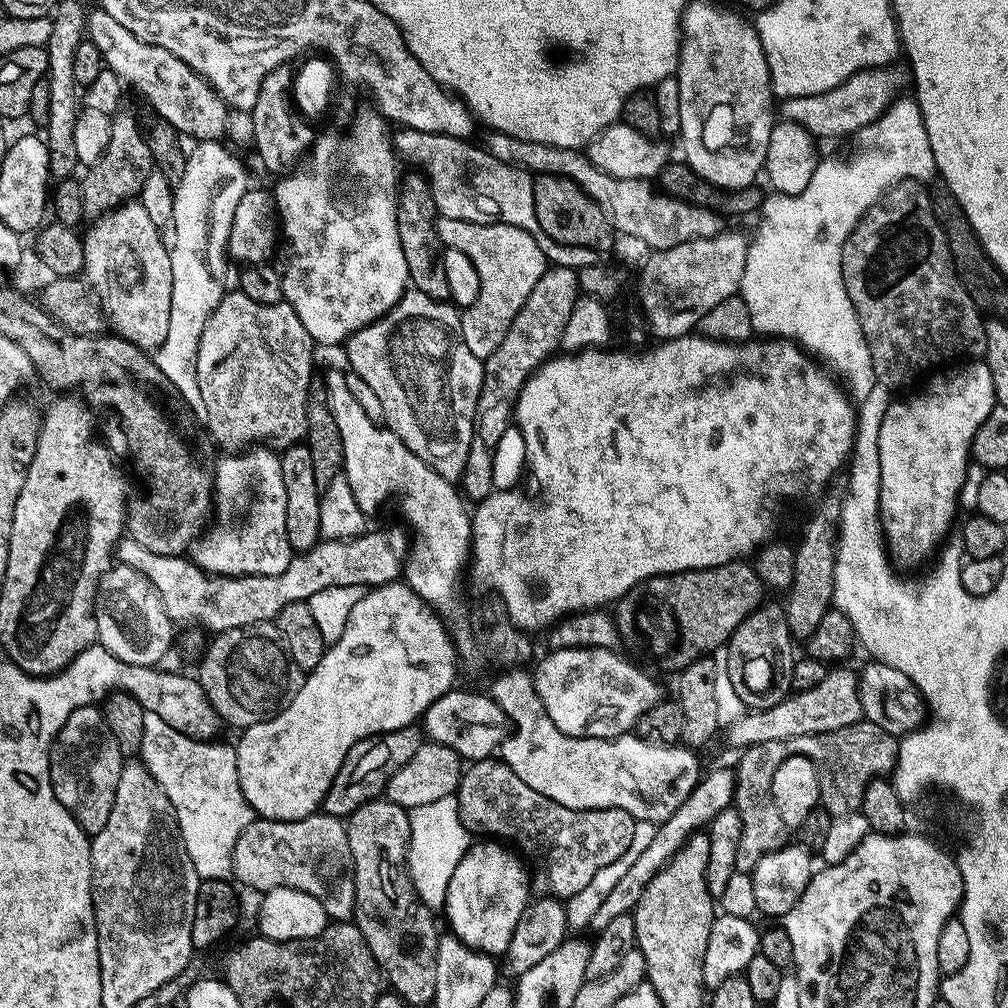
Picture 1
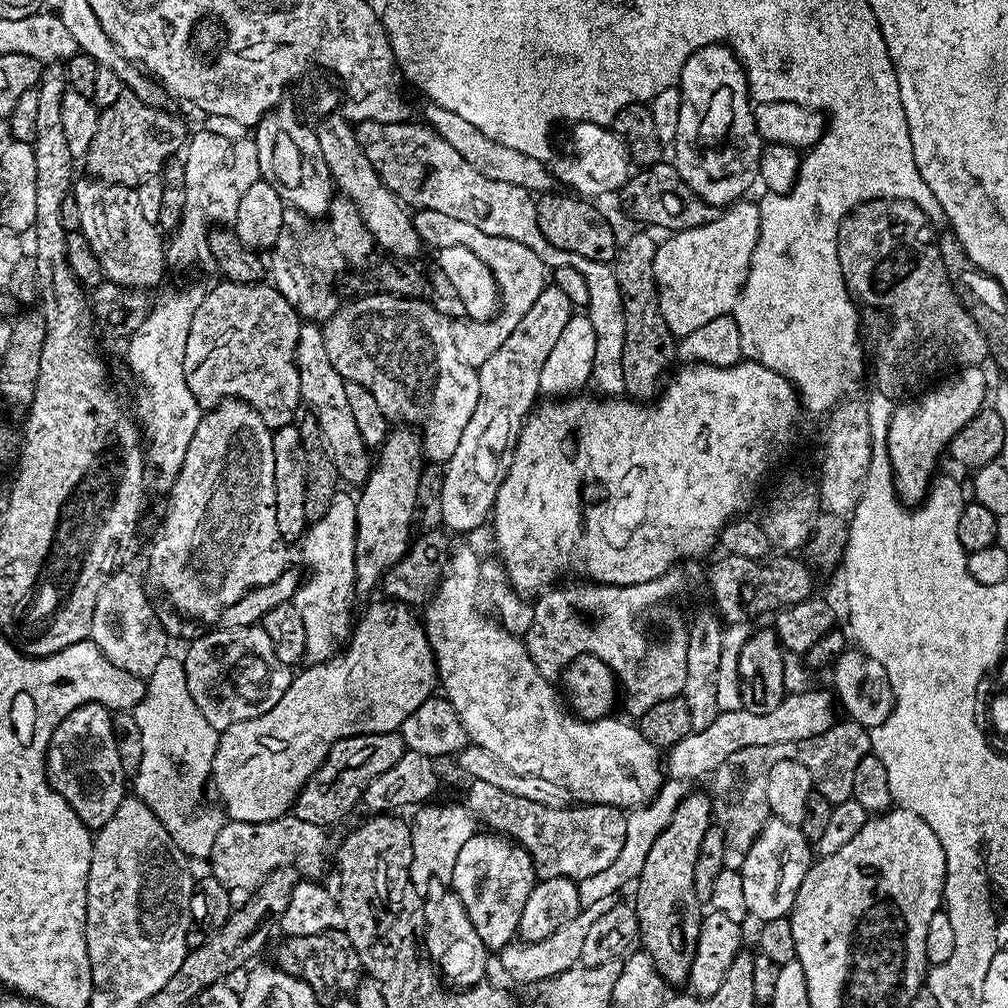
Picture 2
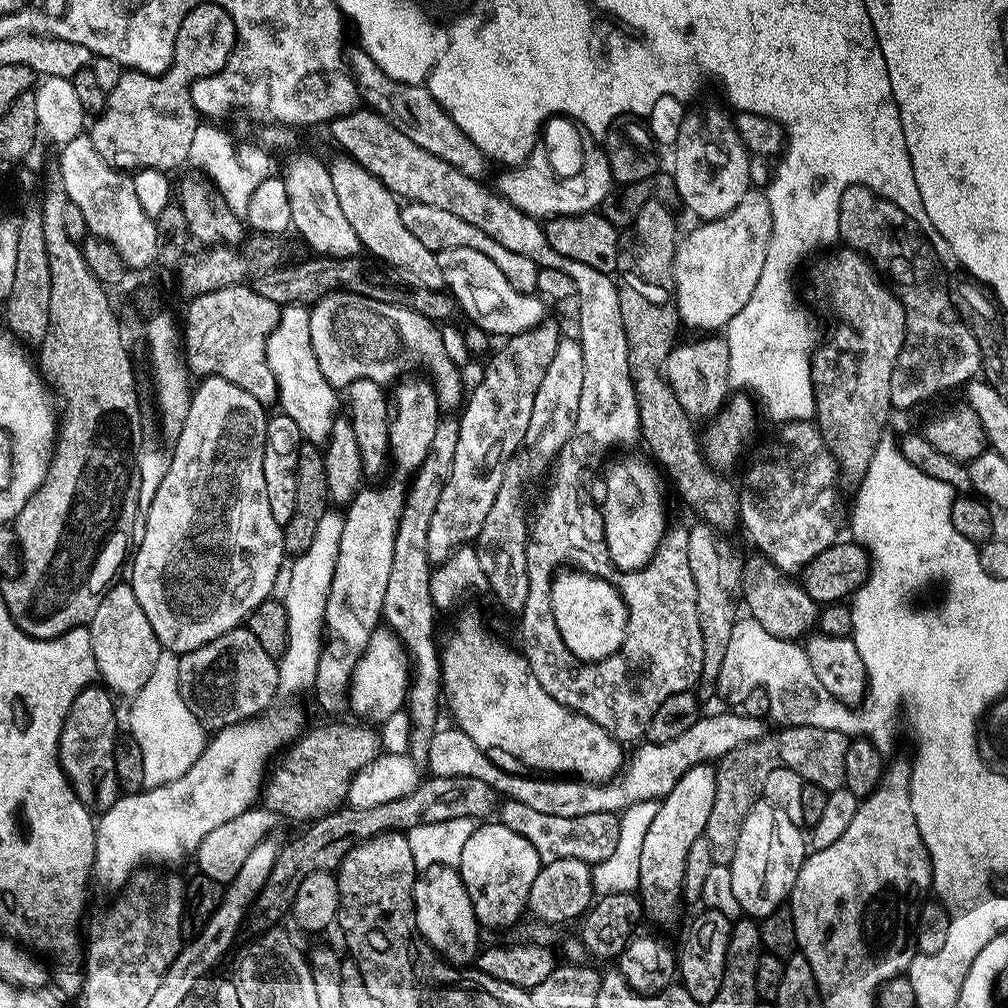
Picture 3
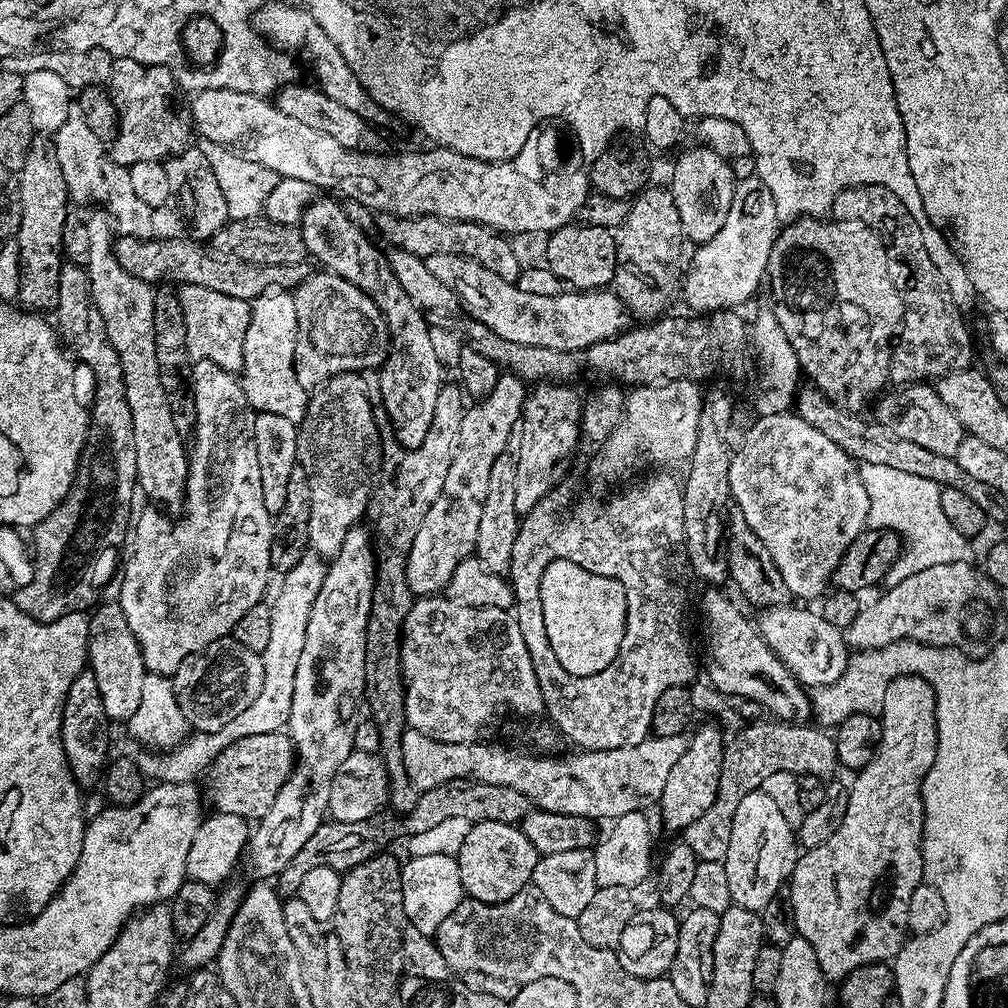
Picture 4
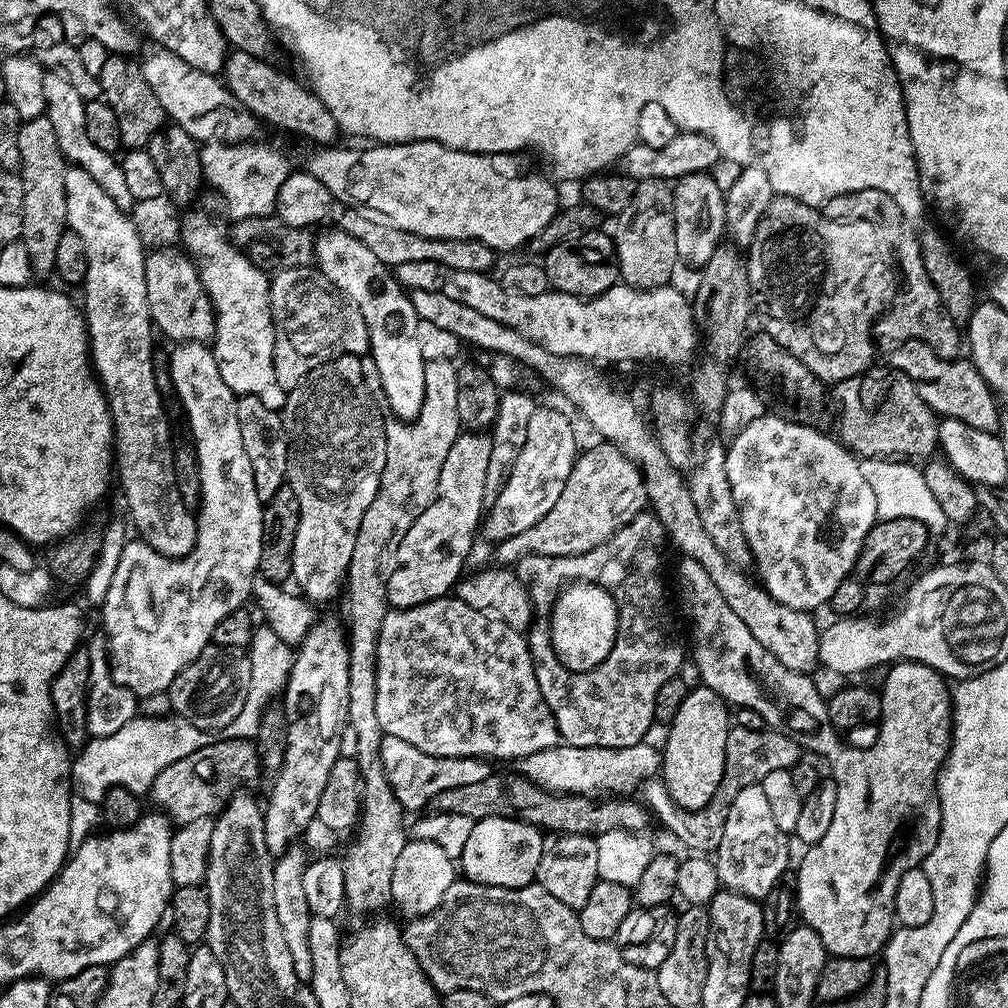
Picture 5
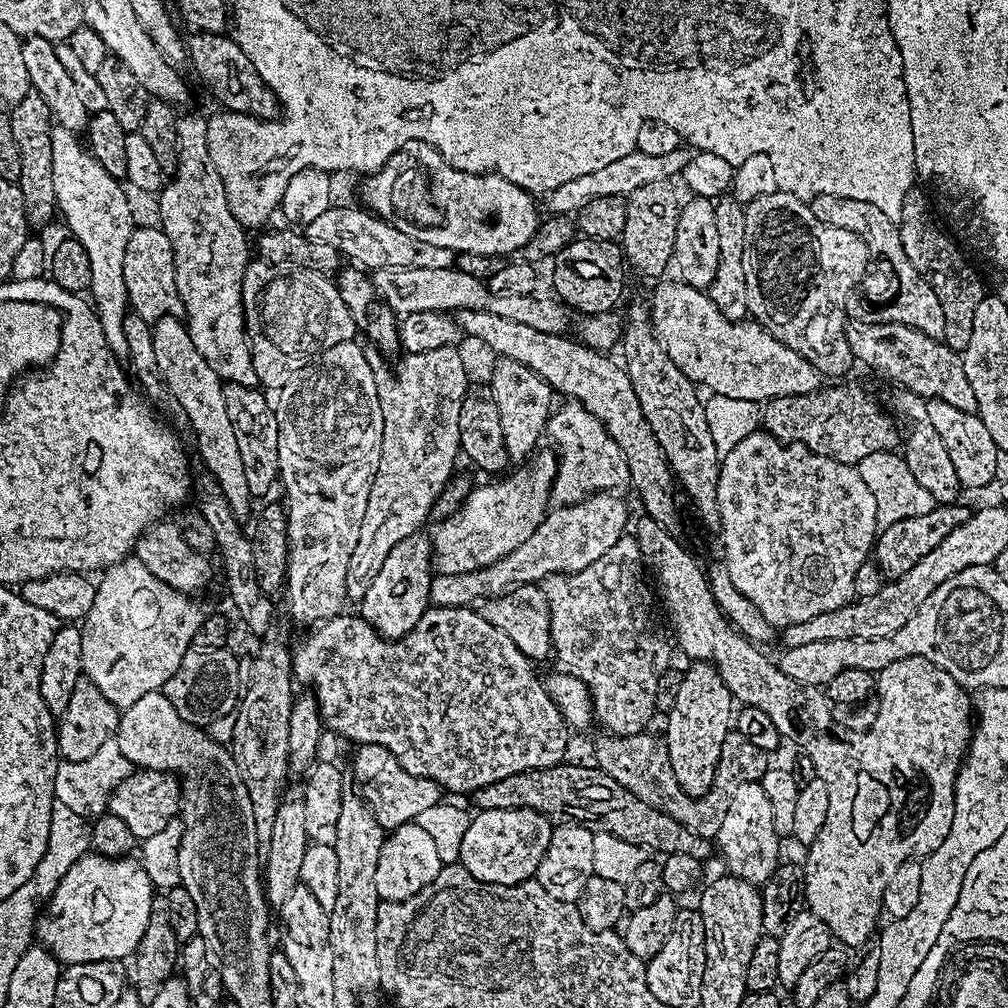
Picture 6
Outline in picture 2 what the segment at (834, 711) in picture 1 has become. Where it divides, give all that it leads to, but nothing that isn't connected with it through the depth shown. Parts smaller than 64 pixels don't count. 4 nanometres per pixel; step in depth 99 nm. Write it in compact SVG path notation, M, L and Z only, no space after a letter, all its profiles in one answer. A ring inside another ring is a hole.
M816 690L788 694L774 710L767 711L766 714L752 714L750 710L741 706L737 706L729 712L721 711L718 718L714 718L714 722L710 722L710 726L706 726L706 730L692 731L686 738L682 738L682 742L678 742L673 748L667 749L667 775L673 780L695 782L695 780L702 779L704 775L705 779L709 774L716 772L718 766L722 766L722 762L726 762L726 758L730 758L730 754L734 754L738 750L746 750L746 746L778 746L786 742L796 743L802 742L806 738L814 738L815 735L830 730L834 723L834 717L832 717L834 700L831 695L829 696L824 692L816 692Z

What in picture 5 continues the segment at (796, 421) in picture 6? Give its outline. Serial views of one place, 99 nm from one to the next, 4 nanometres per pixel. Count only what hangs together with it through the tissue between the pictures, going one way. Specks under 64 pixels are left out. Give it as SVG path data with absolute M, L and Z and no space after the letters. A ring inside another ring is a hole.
M873 366L867 368L862 374L854 374L854 378L835 381L830 396L836 399L836 408L840 411L840 417L836 420L838 439L849 452L860 458L916 458L912 456L924 456L928 458L937 451L939 440L940 420L926 402L922 402L922 394L906 378L906 374L897 372L891 367Z

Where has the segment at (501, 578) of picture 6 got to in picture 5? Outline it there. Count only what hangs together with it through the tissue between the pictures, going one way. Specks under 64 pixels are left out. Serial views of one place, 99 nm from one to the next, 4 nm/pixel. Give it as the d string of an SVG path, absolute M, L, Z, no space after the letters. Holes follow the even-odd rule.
M601 440L596 444L577 455L564 490L545 518L529 530L495 545L493 561L497 565L512 566L523 557L533 555L550 560L574 558L604 544L618 529L645 511L648 495L640 468L621 451L619 445Z

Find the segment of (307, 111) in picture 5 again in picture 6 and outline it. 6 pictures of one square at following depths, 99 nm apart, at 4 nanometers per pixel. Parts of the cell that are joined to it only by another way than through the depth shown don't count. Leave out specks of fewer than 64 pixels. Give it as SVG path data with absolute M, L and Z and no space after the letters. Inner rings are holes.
M196 32L193 37L192 41L187 41L187 55L189 57L192 55L192 64L196 67L201 82L212 91L213 98L220 103L220 106L223 106L229 112L247 112L248 115L256 116L259 120L275 120L281 115L282 105L276 99L272 87L260 76L258 70L252 65L250 58L236 45L236 41L231 35L219 32Z

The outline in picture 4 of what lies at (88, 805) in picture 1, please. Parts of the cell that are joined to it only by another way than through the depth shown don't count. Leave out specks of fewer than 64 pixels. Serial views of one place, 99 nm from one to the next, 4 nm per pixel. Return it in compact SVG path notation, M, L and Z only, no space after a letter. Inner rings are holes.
M85 670L70 682L70 690L64 703L64 717L60 723L60 737L64 743L64 753L72 776L81 789L92 790L101 783L104 769L110 760L108 754L108 727L110 721L102 706L102 694L98 690L98 678L90 670Z

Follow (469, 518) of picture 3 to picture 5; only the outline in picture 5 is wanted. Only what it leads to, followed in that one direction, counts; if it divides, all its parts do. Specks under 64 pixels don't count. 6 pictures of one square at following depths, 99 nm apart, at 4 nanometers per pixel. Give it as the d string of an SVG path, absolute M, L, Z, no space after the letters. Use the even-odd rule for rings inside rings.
M461 431L460 436L450 446L450 454L446 454L446 462L442 462L442 474L438 478L436 500L418 514L414 526L406 530L402 542L396 547L395 563L392 572L388 575L388 602L393 609L413 608L439 596L447 596L455 589L462 573L464 563L472 552L472 543L482 528L482 517L486 512L484 492L489 491L486 482L486 469L490 466L490 450L492 449L491 435L483 431Z

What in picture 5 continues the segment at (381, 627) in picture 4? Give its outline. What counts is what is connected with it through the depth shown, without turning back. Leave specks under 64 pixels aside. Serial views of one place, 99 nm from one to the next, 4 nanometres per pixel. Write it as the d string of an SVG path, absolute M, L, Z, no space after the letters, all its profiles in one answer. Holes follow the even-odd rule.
M429 360L425 363L426 370L426 398L422 398L422 410L418 414L418 418L411 422L388 422L385 423L386 430L386 466L382 470L382 478L378 486L378 494L374 494L374 502L370 502L370 507L366 509L366 514L362 514L361 533L358 538L354 538L354 554L350 554L350 566L348 567L348 575L346 577L346 596L348 592L348 624L347 631L350 633L350 647L348 650L348 665L350 666L350 702L348 703L348 723L354 726L358 732L358 752L355 761L360 765L360 783L362 785L362 795L360 798L360 818L358 827L355 829L356 841L348 848L348 853L342 856L344 865L344 877L346 878L346 894L344 895L344 903L347 911L352 912L376 912L385 903L389 903L392 891L390 890L390 878L394 870L394 862L398 862L398 854L402 852L406 843L406 820L404 824L404 816L406 810L398 802L398 798L394 794L394 790L390 786L390 782L386 778L386 770L382 766L382 758L380 757L380 738L381 731L378 724L378 714L374 710L374 698L376 697L376 640L380 636L380 627L386 618L386 614L390 611L388 602L388 575L392 572L396 547L402 542L402 538L406 534L406 530L410 530L410 526L414 526L414 522L418 518L418 514L422 514L422 510L426 510L426 506L430 506L430 502L436 500L436 491L438 490L438 478L442 474L442 462L446 462L446 454L450 454L450 446L454 446L454 442L458 439L462 431L462 425L458 416L457 405L457 387L458 374L457 365L451 360Z

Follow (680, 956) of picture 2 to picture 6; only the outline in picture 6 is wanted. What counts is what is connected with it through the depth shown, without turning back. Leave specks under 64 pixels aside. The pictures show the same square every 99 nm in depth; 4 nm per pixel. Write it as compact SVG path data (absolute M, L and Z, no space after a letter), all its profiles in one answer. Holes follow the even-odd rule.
M694 662L690 670L684 672L674 710L666 714L666 720L668 729L662 732L662 739L668 746L675 787L686 796L705 796L718 770L722 742L726 742L726 734L734 724L734 701L715 666Z

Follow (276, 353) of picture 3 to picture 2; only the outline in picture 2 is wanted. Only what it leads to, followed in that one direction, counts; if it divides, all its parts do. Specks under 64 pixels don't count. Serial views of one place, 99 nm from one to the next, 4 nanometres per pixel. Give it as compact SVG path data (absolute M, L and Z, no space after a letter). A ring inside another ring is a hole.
M314 322L300 325L296 347L296 369L300 372L300 398L315 413L325 447L334 462L336 475L344 483L363 485L371 472L372 456L355 425L350 402L346 399L346 382L335 370L326 351L323 329Z

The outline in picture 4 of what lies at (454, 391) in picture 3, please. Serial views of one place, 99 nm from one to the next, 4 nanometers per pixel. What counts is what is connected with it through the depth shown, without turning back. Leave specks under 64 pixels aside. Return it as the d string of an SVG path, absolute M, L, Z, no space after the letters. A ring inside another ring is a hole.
M316 270L294 289L292 301L296 315L296 349L292 366L296 370L298 382L305 390L315 389L331 376L343 372L360 374L365 370L379 369L383 365L390 351L388 325L384 323L384 315L374 306L371 298L358 286L346 282L333 272Z

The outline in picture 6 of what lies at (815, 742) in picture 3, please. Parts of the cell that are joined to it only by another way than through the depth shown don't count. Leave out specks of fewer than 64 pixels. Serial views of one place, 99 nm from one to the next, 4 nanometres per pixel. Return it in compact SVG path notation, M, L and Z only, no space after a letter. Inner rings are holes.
M645 730L629 736L601 735L601 740L596 744L594 764L600 771L610 774L614 782L626 786L630 794L642 798L642 802L663 812L672 812L677 793L674 791L668 746L659 735L651 736L650 733ZM730 730L726 734L726 742L722 742L722 754L718 758L718 770L714 774L714 782L705 796L681 795L680 809L672 812L672 817L676 822L682 822L686 830L694 830L702 838L711 841L722 830L722 822L726 819L726 810L730 810L730 798L734 798L734 790L738 786L755 784L763 778L766 770L770 766L769 753L758 746L754 746L749 738L735 730Z

